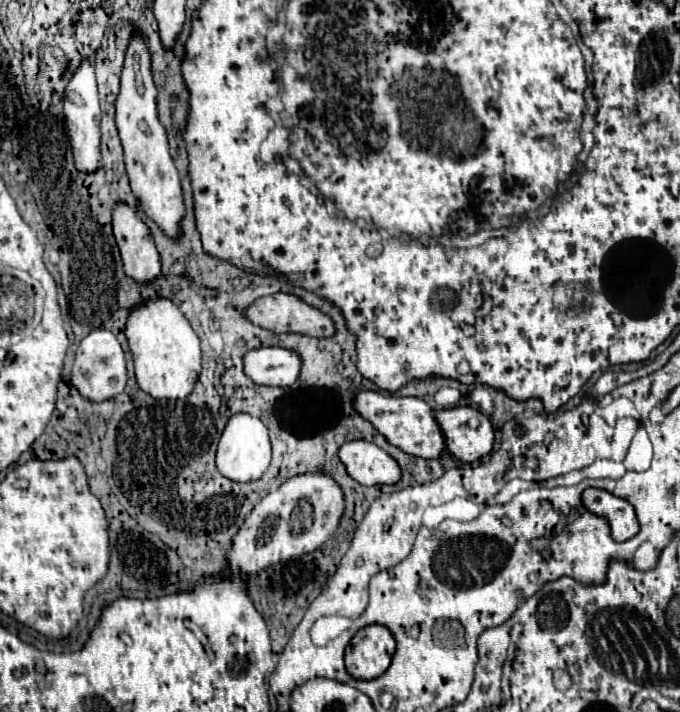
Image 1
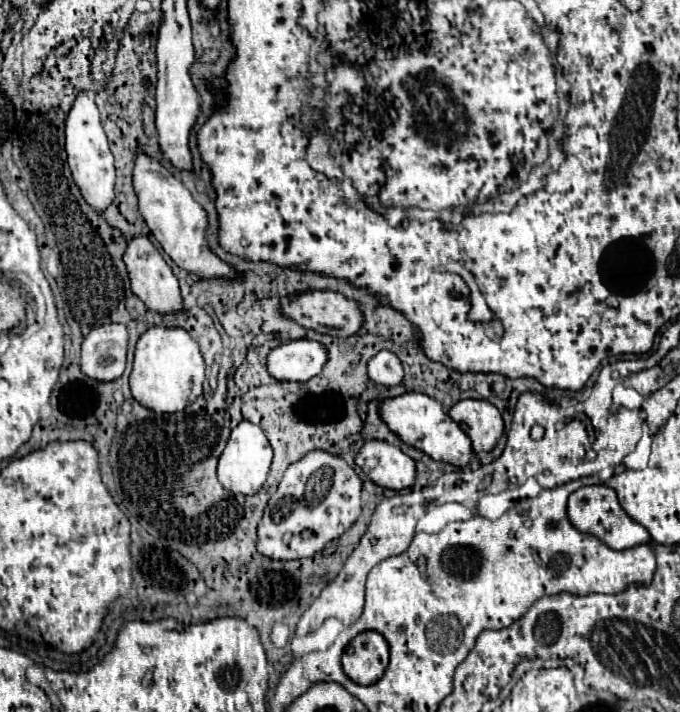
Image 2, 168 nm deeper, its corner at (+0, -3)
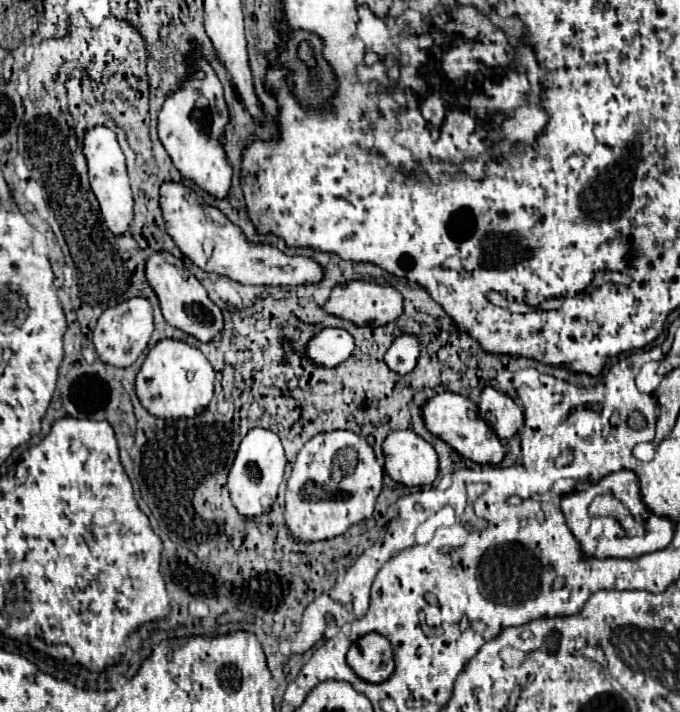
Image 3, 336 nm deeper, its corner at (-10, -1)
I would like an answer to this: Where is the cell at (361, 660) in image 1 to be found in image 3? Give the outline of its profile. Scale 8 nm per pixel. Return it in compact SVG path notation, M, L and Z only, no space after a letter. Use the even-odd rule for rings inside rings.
M366 633L362 639L352 643L346 661L354 673L368 683L382 683L394 671L392 645L380 633Z

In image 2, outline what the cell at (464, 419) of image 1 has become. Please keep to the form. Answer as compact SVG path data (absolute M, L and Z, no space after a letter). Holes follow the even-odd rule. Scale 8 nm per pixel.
M464 399L458 401L448 415L454 423L462 423L464 433L472 439L472 451L492 451L496 441L504 431L504 421L500 411L482 399Z

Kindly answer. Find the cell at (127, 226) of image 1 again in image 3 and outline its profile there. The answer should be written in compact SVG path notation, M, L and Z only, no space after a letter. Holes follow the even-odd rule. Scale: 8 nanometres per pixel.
M156 253L146 263L146 277L150 287L156 291L162 307L162 315L168 325L182 329L184 333L196 337L200 343L210 343L220 339L224 329L224 317L220 307L210 301L202 283L184 267L182 259L176 259L170 253Z

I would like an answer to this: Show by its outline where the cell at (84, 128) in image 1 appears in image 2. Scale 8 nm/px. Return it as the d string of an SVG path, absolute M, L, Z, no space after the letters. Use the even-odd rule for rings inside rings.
M80 91L76 95L76 101L66 117L66 153L68 153L68 165L72 177L80 187L86 203L92 205L92 209L96 211L104 211L114 199L114 179L116 179L114 159L108 149L98 107L94 103L94 97L88 91Z

